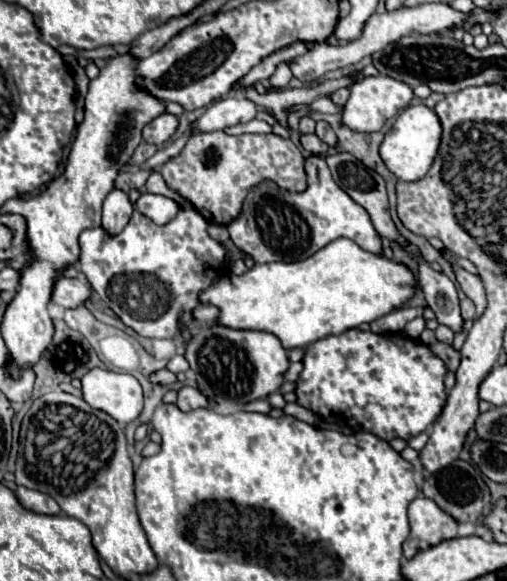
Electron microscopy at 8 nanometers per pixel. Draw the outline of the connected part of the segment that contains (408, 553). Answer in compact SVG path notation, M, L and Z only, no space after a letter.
M417 497L411 501L409 527L411 527L411 533L403 543L405 559L411 559L419 549L457 537L455 519L451 519L445 511L441 511L435 505L435 501L427 497Z

